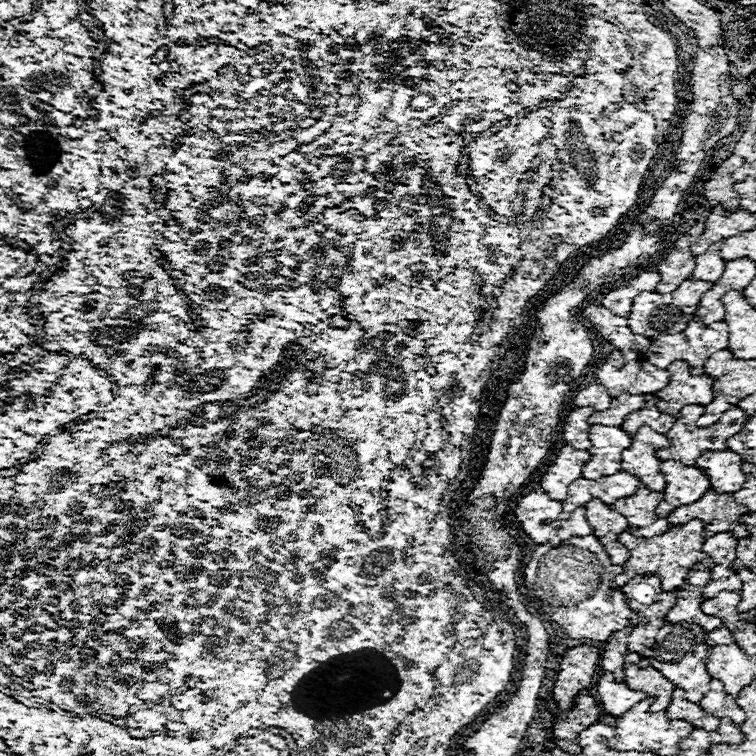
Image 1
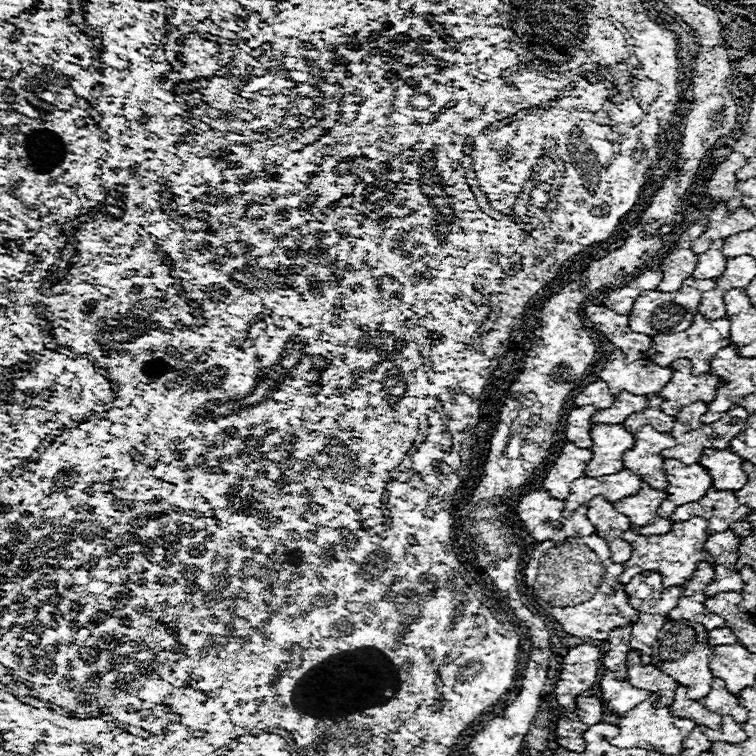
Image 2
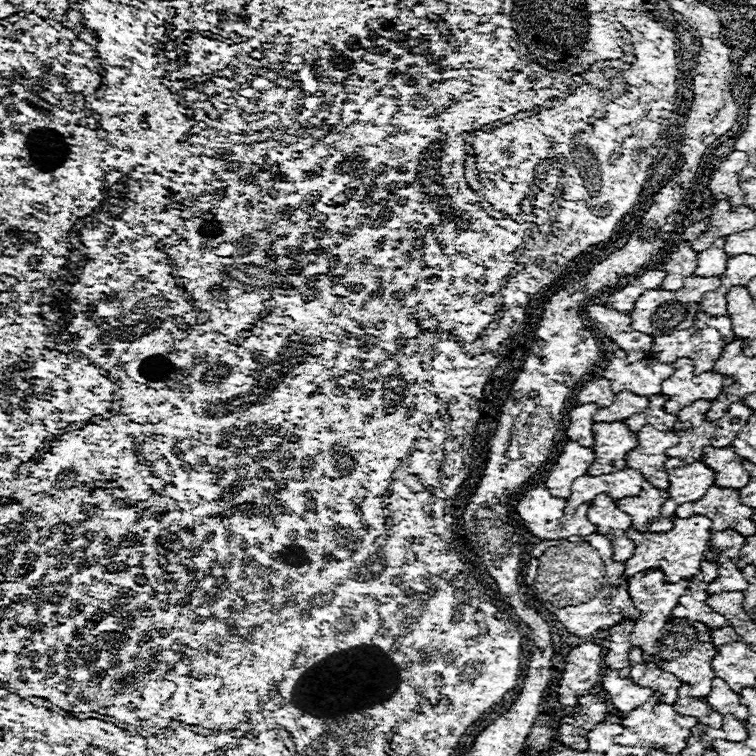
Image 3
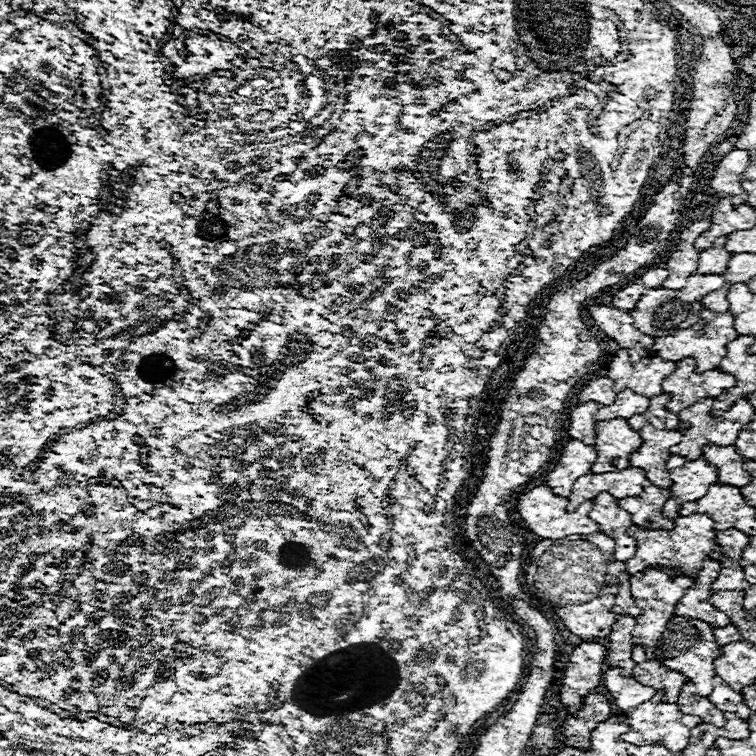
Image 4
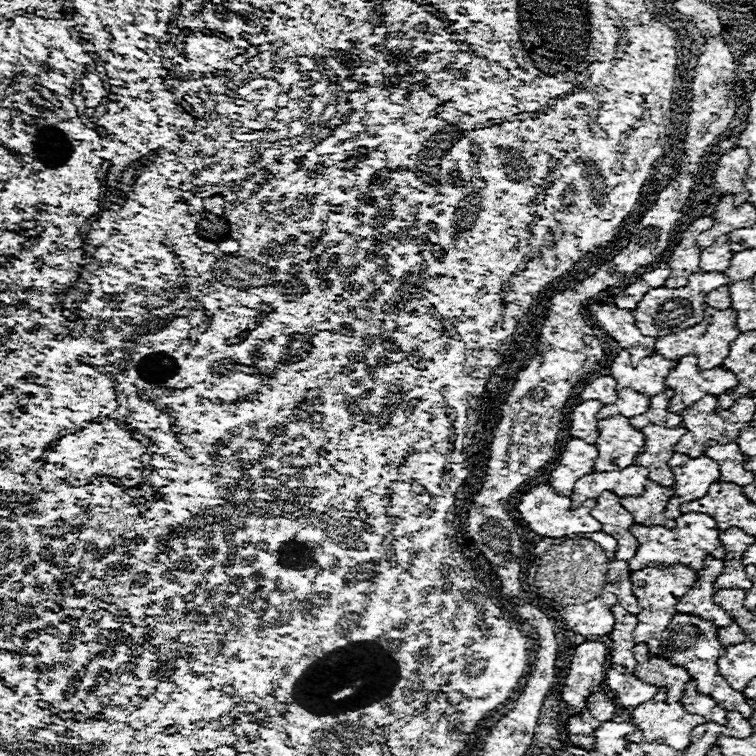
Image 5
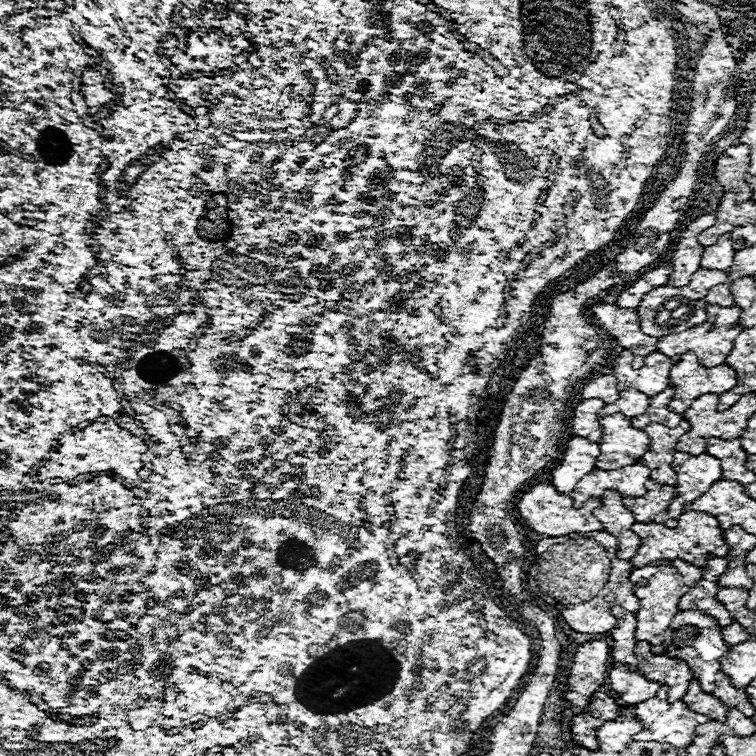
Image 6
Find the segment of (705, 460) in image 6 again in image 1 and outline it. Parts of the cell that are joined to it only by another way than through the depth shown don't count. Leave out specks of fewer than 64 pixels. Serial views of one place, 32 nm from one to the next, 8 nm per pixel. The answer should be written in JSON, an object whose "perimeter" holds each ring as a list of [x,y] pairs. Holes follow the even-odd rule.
{"perimeter":[[[668,460],[662,462],[660,472],[668,482],[668,486],[664,488],[664,500],[656,508],[656,514],[660,518],[666,518],[678,506],[700,500],[710,490],[708,478],[704,478],[704,474],[696,466],[684,466],[682,462]]]}

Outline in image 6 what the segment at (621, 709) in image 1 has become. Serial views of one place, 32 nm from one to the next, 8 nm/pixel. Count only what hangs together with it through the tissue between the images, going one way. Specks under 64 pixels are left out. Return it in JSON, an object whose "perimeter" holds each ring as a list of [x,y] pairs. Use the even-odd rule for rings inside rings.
{"perimeter":[[[616,664],[608,670],[608,684],[628,706],[636,706],[652,696],[656,696],[660,684],[648,682],[640,672],[630,672],[628,666]]]}

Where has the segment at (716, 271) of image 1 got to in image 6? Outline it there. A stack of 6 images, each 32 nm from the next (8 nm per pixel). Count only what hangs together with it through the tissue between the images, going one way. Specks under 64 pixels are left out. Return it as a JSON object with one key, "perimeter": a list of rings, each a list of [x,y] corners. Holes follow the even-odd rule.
{"perimeter":[[[724,234],[718,238],[716,244],[704,248],[704,254],[702,254],[702,262],[700,266],[704,270],[726,270],[732,266],[732,260],[734,260],[734,250],[732,250],[732,240],[730,240],[730,234]]]}

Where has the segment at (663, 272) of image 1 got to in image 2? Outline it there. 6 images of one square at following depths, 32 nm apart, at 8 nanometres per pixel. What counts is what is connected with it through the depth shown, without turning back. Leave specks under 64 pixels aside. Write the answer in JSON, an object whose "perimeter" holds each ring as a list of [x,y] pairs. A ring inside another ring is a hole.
{"perimeter":[[[694,224],[680,236],[676,248],[668,254],[666,262],[660,264],[660,272],[664,274],[664,278],[656,290],[674,292],[682,286],[686,278],[692,276],[692,270],[696,268],[696,254],[690,250],[690,246],[704,230],[706,230],[704,224]]]}

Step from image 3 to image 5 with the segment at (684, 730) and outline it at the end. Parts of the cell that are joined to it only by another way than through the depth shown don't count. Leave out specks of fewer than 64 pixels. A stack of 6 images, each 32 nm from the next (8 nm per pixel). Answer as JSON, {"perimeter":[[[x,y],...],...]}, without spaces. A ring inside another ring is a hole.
{"perimeter":[[[660,688],[658,694],[652,700],[648,700],[648,702],[634,708],[632,724],[636,724],[636,732],[626,736],[630,742],[660,742],[660,744],[672,746],[672,750],[684,750],[690,744],[692,728],[698,726],[698,724],[704,724],[706,720],[702,716],[684,712],[680,702],[668,704],[664,700],[666,700],[666,692],[664,692],[664,688]]]}

